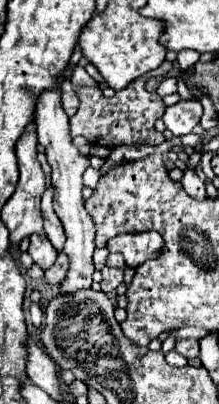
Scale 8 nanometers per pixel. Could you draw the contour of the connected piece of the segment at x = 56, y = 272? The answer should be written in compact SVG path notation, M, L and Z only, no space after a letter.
M60 252L54 268L50 268L46 272L46 282L48 284L58 284L58 282L62 282L66 278L66 272L68 272L68 256L64 252Z

